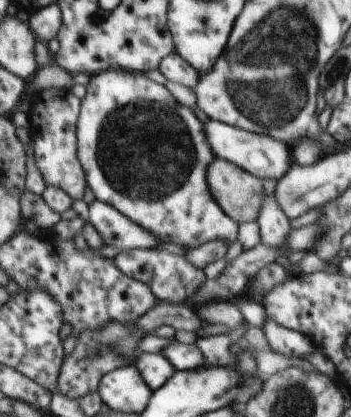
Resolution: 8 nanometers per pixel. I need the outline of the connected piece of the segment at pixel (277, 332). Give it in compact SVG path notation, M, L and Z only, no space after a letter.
M268 316L264 332L266 340L277 353L303 358L308 357L316 350L308 336L284 328Z

